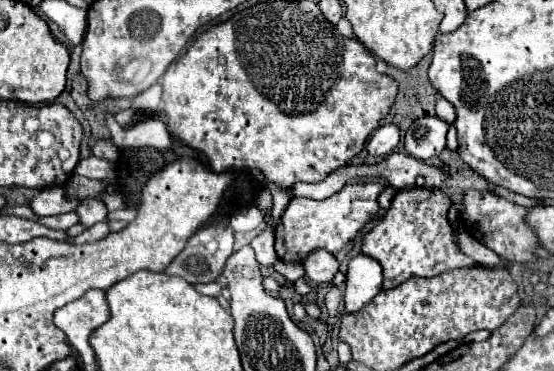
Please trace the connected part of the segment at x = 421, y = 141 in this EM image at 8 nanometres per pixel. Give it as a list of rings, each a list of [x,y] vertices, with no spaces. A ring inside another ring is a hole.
[[[423,116],[405,134],[405,152],[417,160],[439,156],[445,150],[449,124],[437,116]]]

